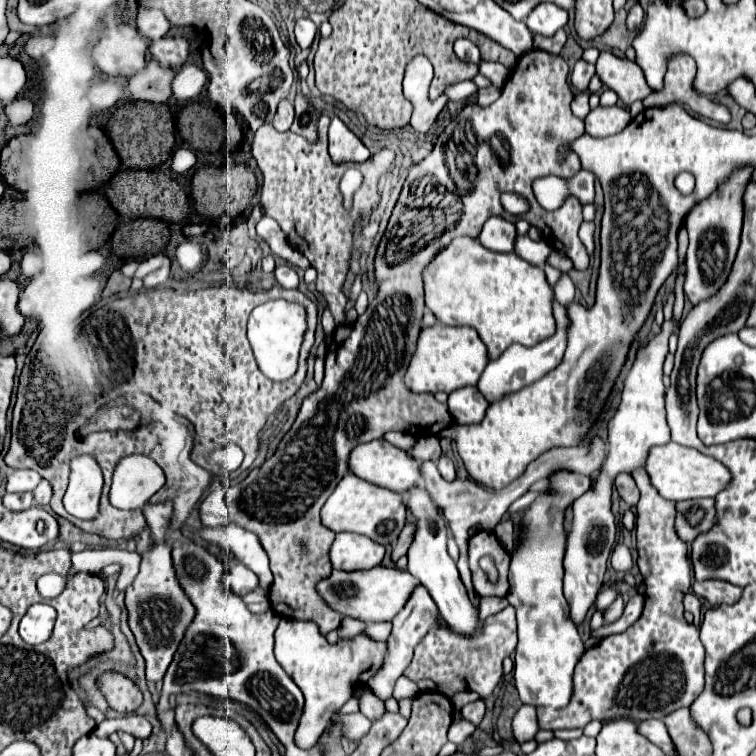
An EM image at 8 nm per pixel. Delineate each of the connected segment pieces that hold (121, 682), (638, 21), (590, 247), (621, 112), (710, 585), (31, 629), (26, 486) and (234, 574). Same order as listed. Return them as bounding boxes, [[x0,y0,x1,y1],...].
[[101,674,143,714],[626,4,645,32],[579,222,595,256],[585,104,631,138],[693,580,741,606],[19,602,57,646],[5,470,41,492],[223,564,257,596]]

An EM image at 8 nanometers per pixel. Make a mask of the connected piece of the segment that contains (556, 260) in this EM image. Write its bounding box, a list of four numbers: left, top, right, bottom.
[547,252,573,272]

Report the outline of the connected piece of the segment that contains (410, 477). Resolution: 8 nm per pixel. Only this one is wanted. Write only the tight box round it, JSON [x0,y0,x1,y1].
[347,438,419,492]

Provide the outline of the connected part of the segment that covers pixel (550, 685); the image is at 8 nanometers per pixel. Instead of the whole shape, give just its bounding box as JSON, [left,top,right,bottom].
[507,470,591,708]

